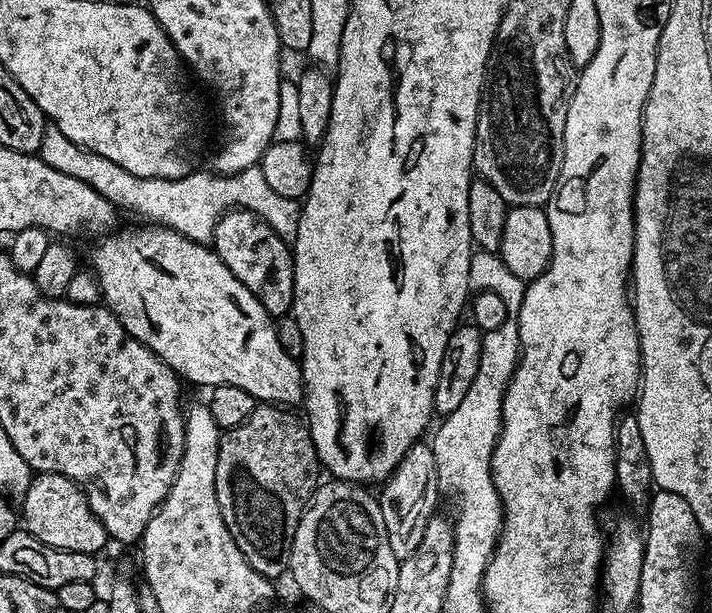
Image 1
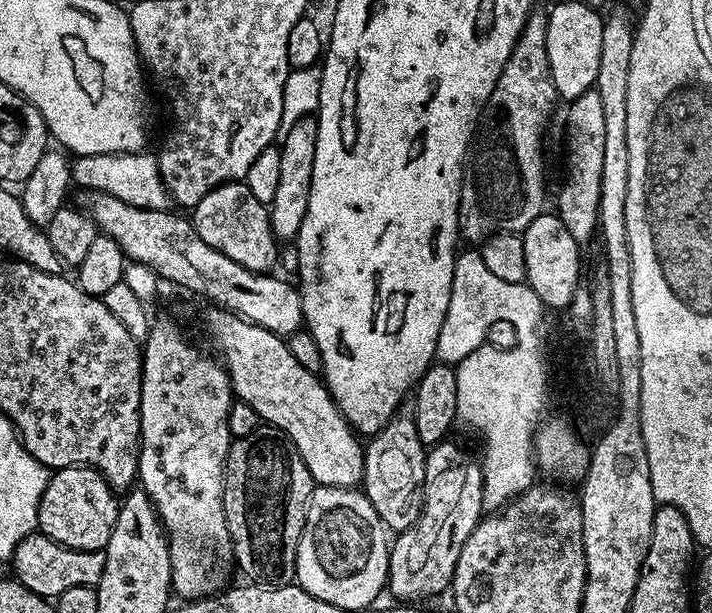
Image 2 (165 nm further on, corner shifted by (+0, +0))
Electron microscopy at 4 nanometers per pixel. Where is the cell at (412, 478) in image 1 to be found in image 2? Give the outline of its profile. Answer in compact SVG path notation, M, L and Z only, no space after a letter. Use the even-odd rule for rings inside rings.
M405 397L386 426L365 445L362 488L387 529L405 532L420 516L424 502L427 447L418 438L415 426L415 397Z

